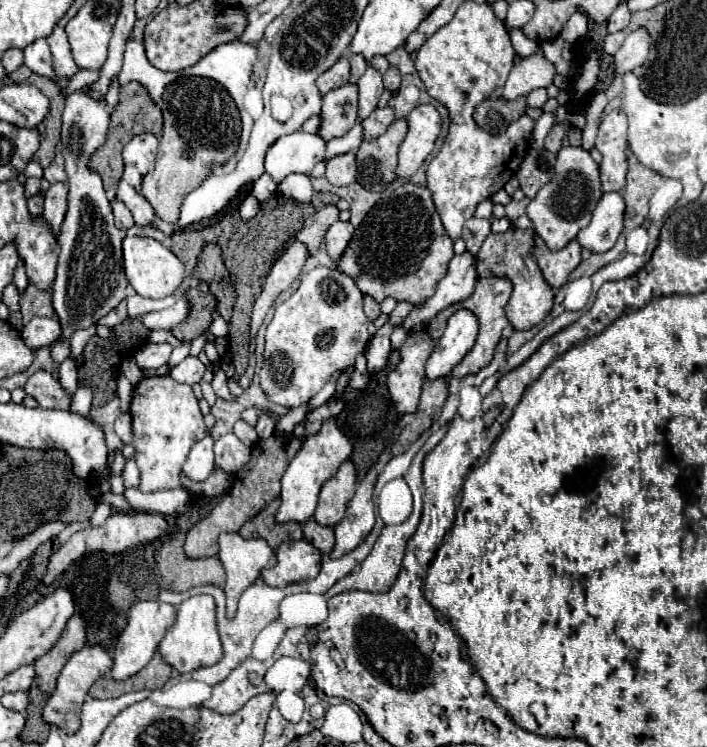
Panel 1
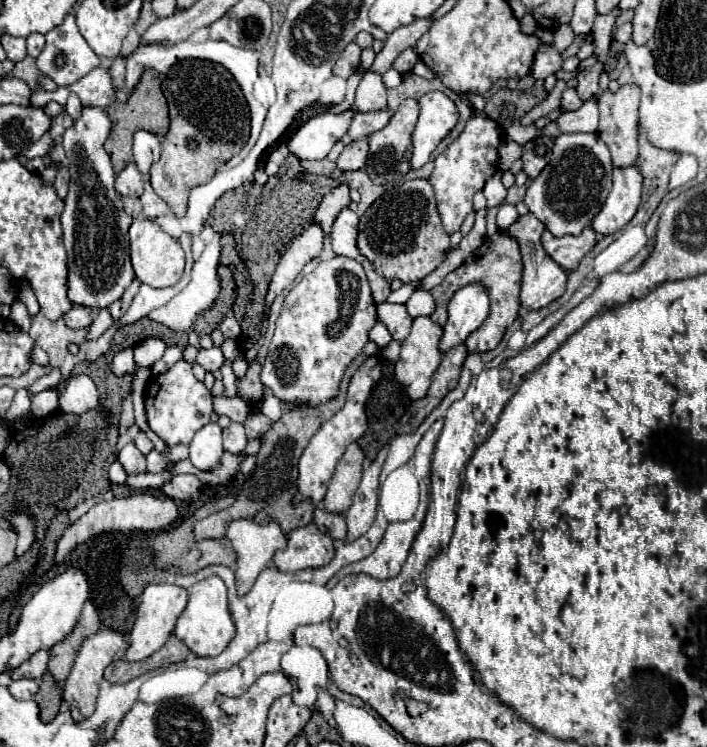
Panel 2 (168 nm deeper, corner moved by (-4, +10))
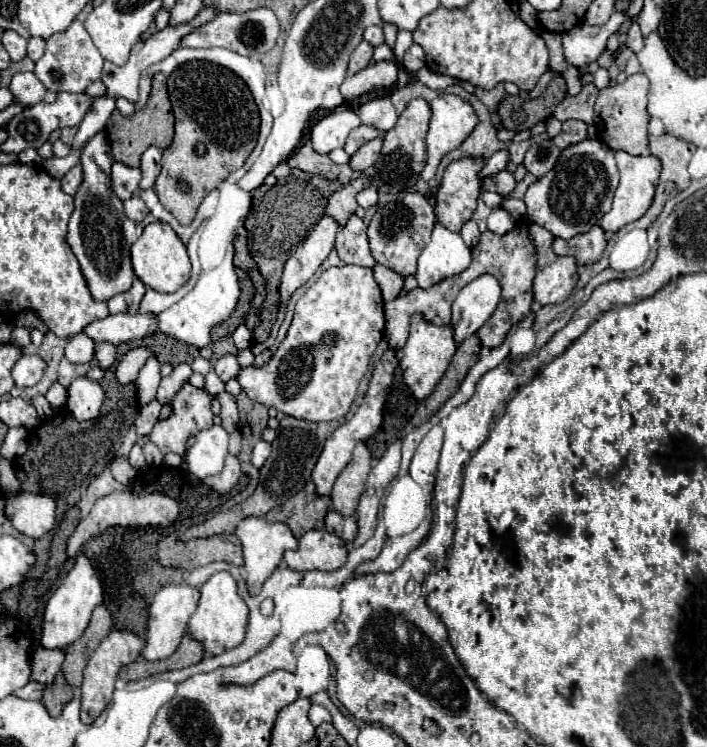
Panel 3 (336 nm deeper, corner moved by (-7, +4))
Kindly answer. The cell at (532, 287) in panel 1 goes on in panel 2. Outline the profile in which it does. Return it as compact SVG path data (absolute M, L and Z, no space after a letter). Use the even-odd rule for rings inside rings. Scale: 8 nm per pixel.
M533 213L521 215L513 225L509 225L507 229L501 229L503 235L509 235L509 237L517 239L517 243L519 243L519 251L523 257L523 281L521 281L519 299L521 299L521 305L531 311L543 309L551 301L559 299L565 293L565 283L567 283L567 271L563 271L541 247L541 233L543 231L545 231L543 223Z

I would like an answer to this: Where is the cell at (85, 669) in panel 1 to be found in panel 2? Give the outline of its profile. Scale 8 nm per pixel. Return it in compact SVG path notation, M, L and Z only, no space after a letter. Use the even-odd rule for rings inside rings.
M101 629L97 631L95 635L87 637L75 657L75 663L73 663L73 669L63 685L63 701L69 705L71 709L71 717L79 723L79 721L85 721L87 717L93 715L95 711L95 699L97 699L97 691L99 691L99 683L103 679L103 671L109 663L117 661L117 659L123 659L123 653L127 651L127 643L123 639L121 633L117 631L111 631L111 629Z

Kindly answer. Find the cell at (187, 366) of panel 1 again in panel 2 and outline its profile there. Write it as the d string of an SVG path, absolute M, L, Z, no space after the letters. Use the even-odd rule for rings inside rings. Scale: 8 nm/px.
M219 347L199 349L197 351L197 359L195 359L195 363L201 365L205 371L217 371L223 365L223 361L225 361L225 357L223 357Z

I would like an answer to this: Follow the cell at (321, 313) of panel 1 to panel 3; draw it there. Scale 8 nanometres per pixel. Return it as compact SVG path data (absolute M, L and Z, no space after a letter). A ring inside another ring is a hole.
M358 265L330 267L296 303L288 335L280 343L272 359L266 365L262 365L262 369L244 367L238 375L238 383L252 401L262 403L266 407L274 407L284 415L306 421L342 419L348 413L356 397L356 389L368 371L378 341L384 337L384 323L384 301L380 295L380 287L372 275L372 269Z

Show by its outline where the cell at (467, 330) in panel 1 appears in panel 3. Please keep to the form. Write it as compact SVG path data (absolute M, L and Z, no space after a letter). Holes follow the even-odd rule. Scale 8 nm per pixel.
M480 275L468 283L452 305L452 327L456 343L474 335L500 303L500 283L494 275Z

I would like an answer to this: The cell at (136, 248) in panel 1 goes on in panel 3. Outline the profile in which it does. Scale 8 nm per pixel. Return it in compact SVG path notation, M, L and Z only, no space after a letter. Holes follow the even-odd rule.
M160 221L146 225L140 239L132 245L132 267L144 285L160 293L178 291L190 279L190 271L192 271L186 245L180 241L180 237L174 233L174 229L168 223L160 223Z

